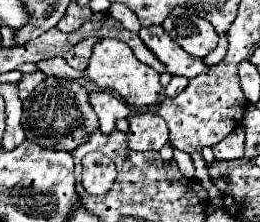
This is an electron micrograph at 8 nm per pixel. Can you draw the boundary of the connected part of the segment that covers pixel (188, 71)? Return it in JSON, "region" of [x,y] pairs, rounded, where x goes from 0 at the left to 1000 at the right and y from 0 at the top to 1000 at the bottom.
{"region":[[[573,113],[573,122],[542,122],[535,167],[550,176],[550,194],[565,203],[565,221],[642,302],[650,338],[688,338],[688,347],[719,347],[742,356],[765,329],[788,329],[796,302],[781,293],[781,275],[765,257],[735,257],[727,239],[712,239],[642,149],[619,113]]]}

